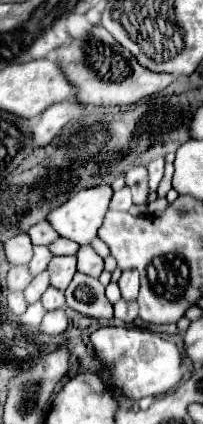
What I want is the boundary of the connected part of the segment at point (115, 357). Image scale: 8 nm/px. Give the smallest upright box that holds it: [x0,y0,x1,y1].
[92,327,182,399]

